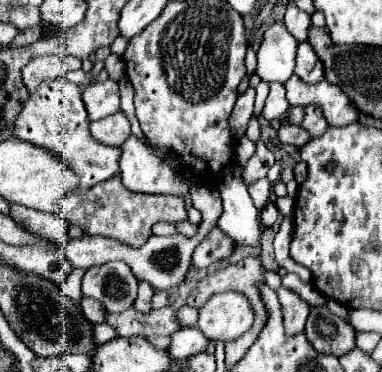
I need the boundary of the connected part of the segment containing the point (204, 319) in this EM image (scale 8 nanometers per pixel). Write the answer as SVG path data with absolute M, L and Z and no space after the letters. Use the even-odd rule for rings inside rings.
M238 292L214 294L198 310L198 328L210 342L228 342L242 336L254 320L248 300Z

